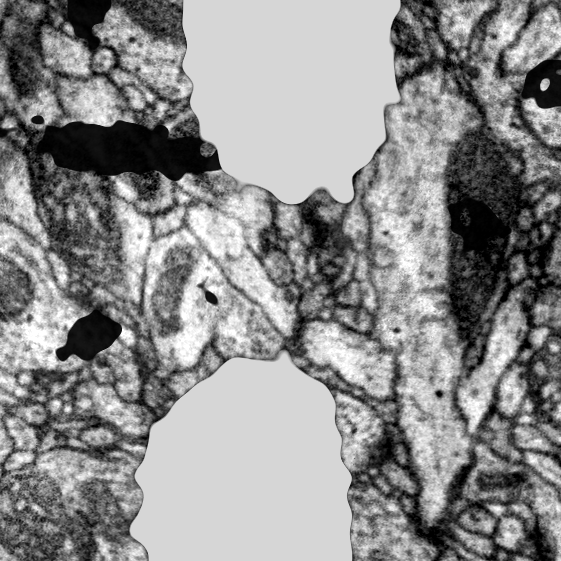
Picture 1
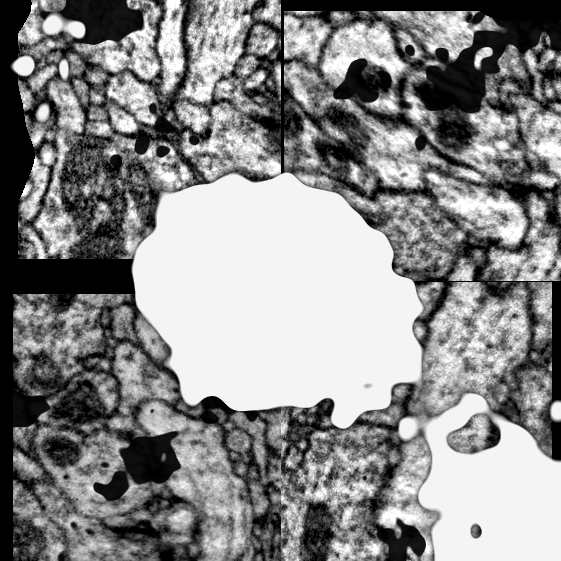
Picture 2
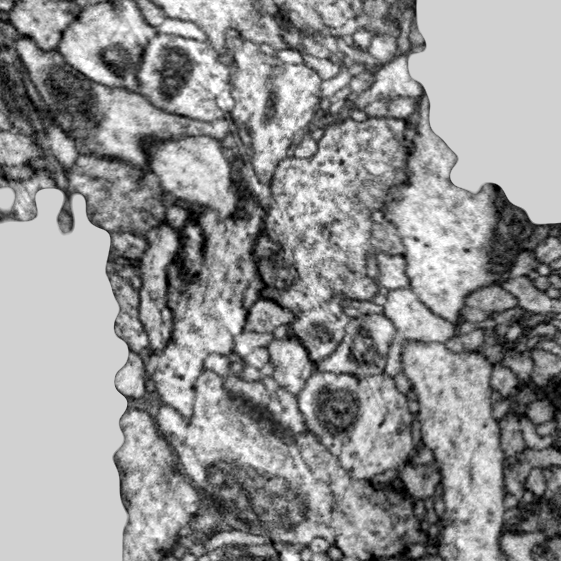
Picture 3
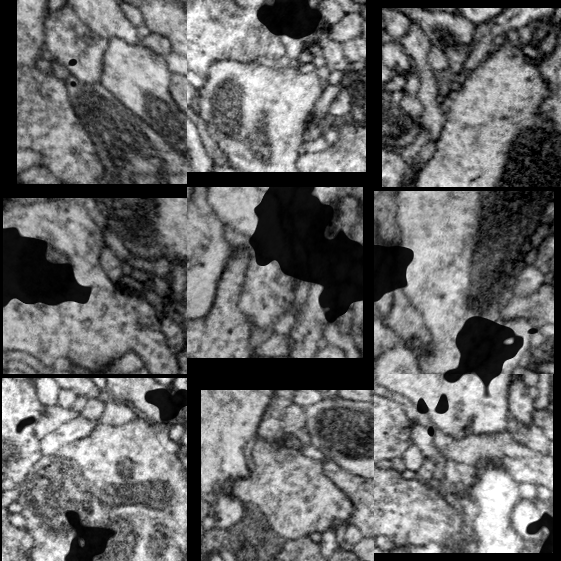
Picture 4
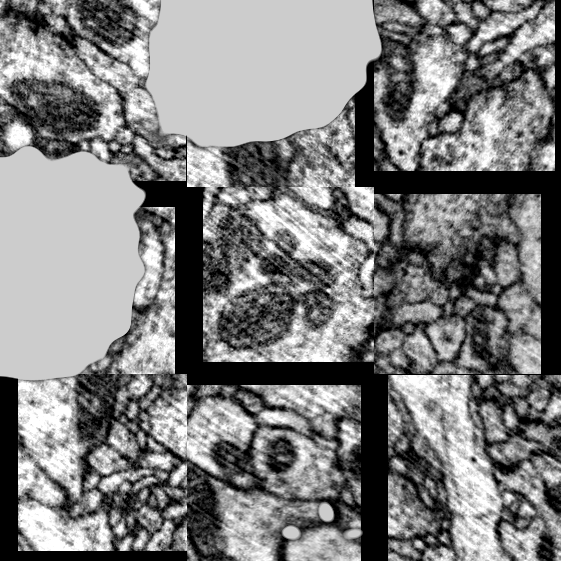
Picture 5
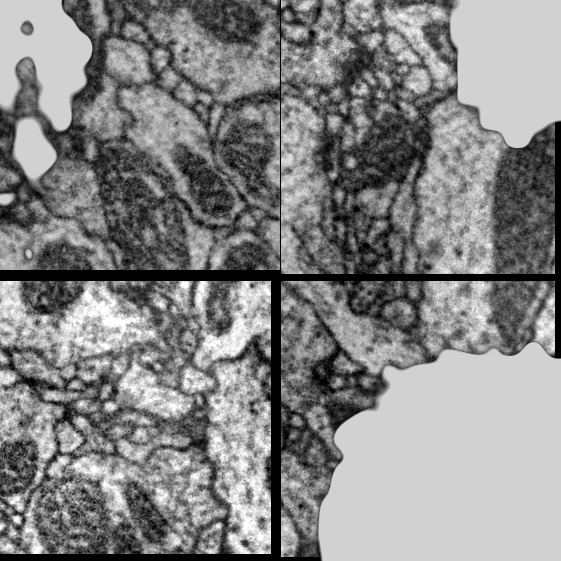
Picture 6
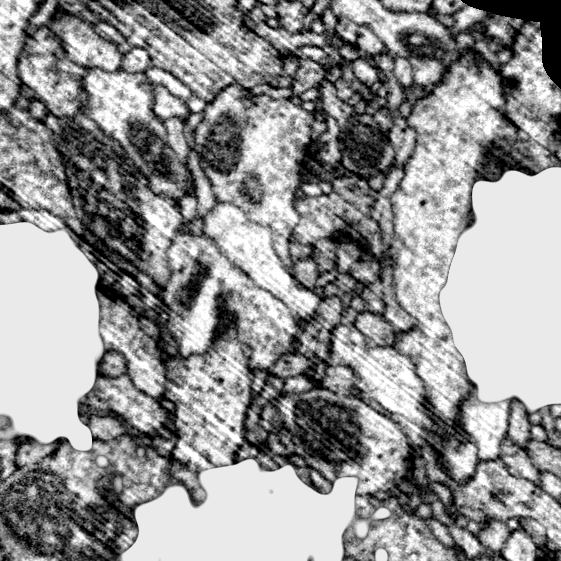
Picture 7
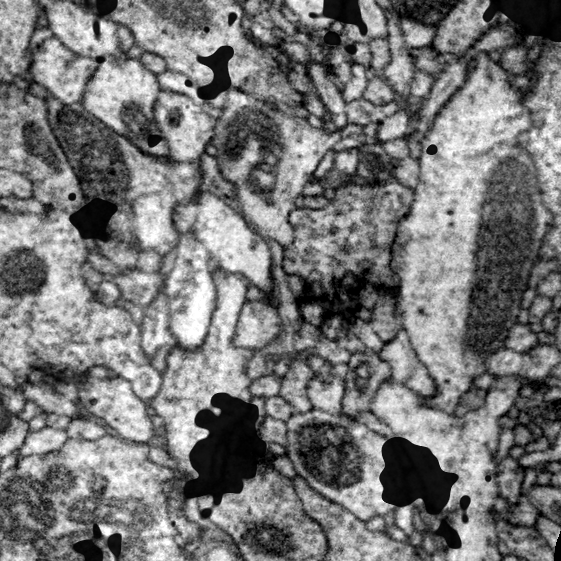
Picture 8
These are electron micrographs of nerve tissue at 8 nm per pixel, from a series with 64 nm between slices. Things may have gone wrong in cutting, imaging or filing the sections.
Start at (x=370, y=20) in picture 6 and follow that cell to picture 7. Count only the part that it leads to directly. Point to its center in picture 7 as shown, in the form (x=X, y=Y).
(x=348, y=32)

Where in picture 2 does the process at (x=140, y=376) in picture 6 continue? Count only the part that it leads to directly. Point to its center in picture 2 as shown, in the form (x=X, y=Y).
(x=144, y=103)

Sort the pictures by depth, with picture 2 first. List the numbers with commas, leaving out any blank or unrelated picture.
2, 3, 5, 8, 4, 7, 1, 6

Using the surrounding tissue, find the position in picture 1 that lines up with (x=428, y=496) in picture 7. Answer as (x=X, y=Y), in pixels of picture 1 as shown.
(x=406, y=482)

